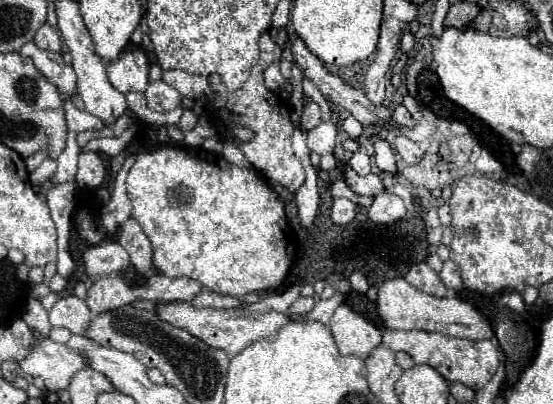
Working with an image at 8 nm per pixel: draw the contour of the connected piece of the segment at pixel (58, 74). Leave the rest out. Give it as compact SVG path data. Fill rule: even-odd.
M26 43L20 53L30 57L34 65L48 77L48 81L52 81L60 89L66 99L72 99L76 95L76 73L70 65L62 61L60 53L38 49L34 43Z

